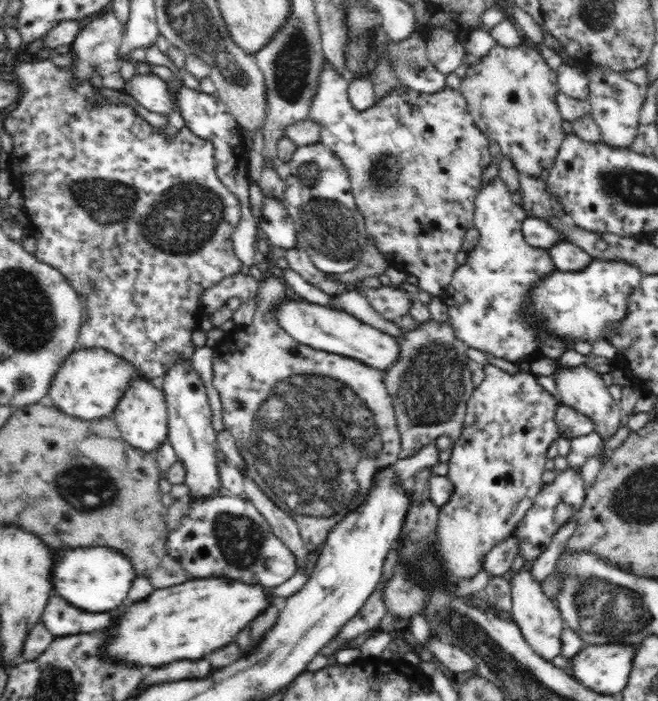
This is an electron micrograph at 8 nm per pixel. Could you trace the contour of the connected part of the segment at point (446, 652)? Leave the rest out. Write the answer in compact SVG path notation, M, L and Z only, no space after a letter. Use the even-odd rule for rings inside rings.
M432 636L429 643L420 645L432 652L446 668L454 673L476 671L478 664L472 659L472 656L450 642L444 642L444 640Z

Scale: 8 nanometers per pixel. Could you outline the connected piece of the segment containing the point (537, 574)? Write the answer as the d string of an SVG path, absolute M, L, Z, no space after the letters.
M572 517L557 530L550 544L544 552L534 561L530 573L536 580L545 582L550 578L550 574L555 571L557 559L564 552L566 542L572 536L576 528L577 517Z

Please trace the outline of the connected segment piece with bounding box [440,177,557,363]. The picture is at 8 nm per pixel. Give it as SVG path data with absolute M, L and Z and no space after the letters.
M496 177L480 189L475 197L474 227L480 233L480 242L468 252L468 260L459 266L452 276L450 284L443 289L440 298L447 306L448 323L452 323L455 336L467 347L490 352L496 358L504 358L514 363L518 360L530 360L538 356L538 340L542 336L541 320L527 310L529 290L545 275L556 272L556 264L550 259L547 249L534 248L524 241L522 222L528 216L523 208L512 202L512 196L502 181Z

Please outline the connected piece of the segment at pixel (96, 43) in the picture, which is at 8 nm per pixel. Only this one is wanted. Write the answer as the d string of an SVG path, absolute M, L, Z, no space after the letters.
M107 9L100 13L95 19L89 22L84 28L81 28L74 42L71 44L75 51L76 70L74 70L74 79L76 81L88 81L94 71L102 77L103 86L115 91L123 91L125 80L120 76L120 66L117 61L119 48L126 34L127 25L121 22Z

